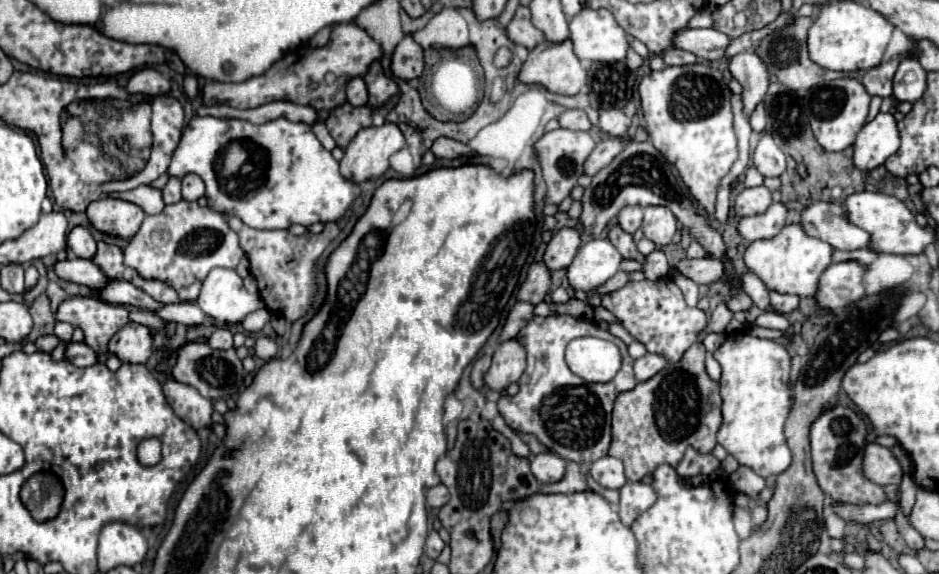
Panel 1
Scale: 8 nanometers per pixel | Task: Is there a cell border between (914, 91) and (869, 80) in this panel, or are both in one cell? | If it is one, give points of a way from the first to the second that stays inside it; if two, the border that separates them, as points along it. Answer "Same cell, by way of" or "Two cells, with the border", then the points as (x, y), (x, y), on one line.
Two cells, with the border (893, 95), (894, 75), (896, 74), (897, 68), (900, 66), (900, 63), (902, 62), (902, 59), (905, 56)

